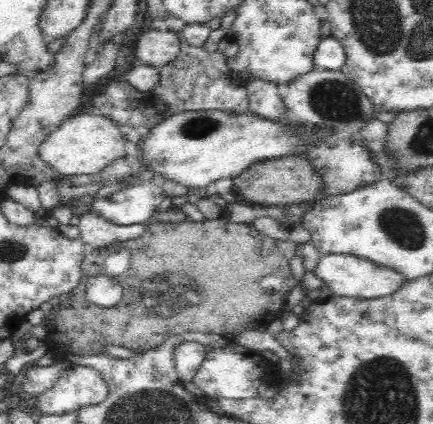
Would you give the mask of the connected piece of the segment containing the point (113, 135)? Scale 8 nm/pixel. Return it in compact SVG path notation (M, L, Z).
M79 113L63 121L57 129L43 138L39 146L39 158L57 175L82 176L97 173L117 157L126 154L121 129L101 113Z

